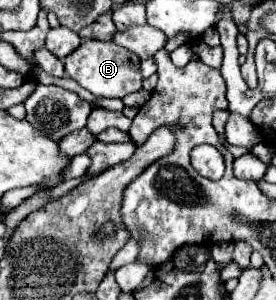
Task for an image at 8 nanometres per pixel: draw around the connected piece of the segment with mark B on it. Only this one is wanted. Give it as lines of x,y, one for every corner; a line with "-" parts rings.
83,40
81,46
75,52
71,52
63,62
65,62
65,76
73,78
79,86
83,86
95,96
123,98
129,92
141,90
141,72
137,54
117,46
115,42

